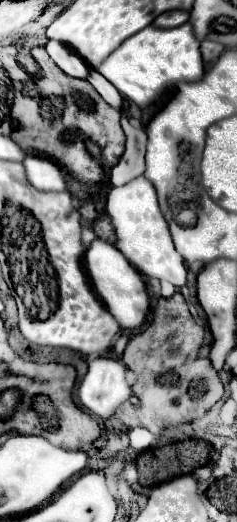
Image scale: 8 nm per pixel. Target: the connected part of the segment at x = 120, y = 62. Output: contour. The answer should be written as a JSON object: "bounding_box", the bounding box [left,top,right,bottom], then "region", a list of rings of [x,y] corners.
{"bounding_box":[97,22,203,108],"region":[[[187,22],[171,30],[147,26],[143,32],[127,38],[97,70],[121,92],[123,98],[139,108],[147,108],[163,94],[167,84],[197,82],[203,78],[203,60],[199,40],[193,34],[193,26]]]}

